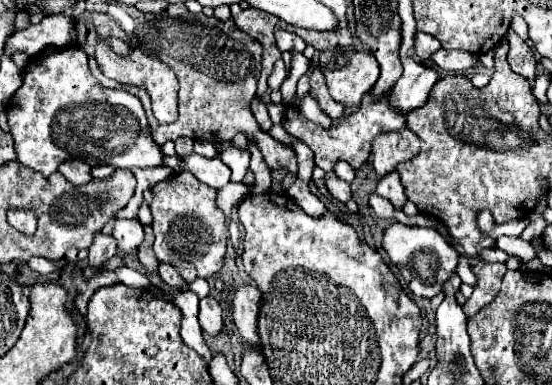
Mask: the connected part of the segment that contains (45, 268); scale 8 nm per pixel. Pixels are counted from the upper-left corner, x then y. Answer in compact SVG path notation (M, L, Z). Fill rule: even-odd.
M31 257L31 259L27 261L27 265L29 265L29 269L37 271L39 275L51 275L51 273L55 273L57 269L61 269L61 267L65 265L65 261L61 259L61 261L53 263L53 261L49 261L49 259L41 259L41 257Z

